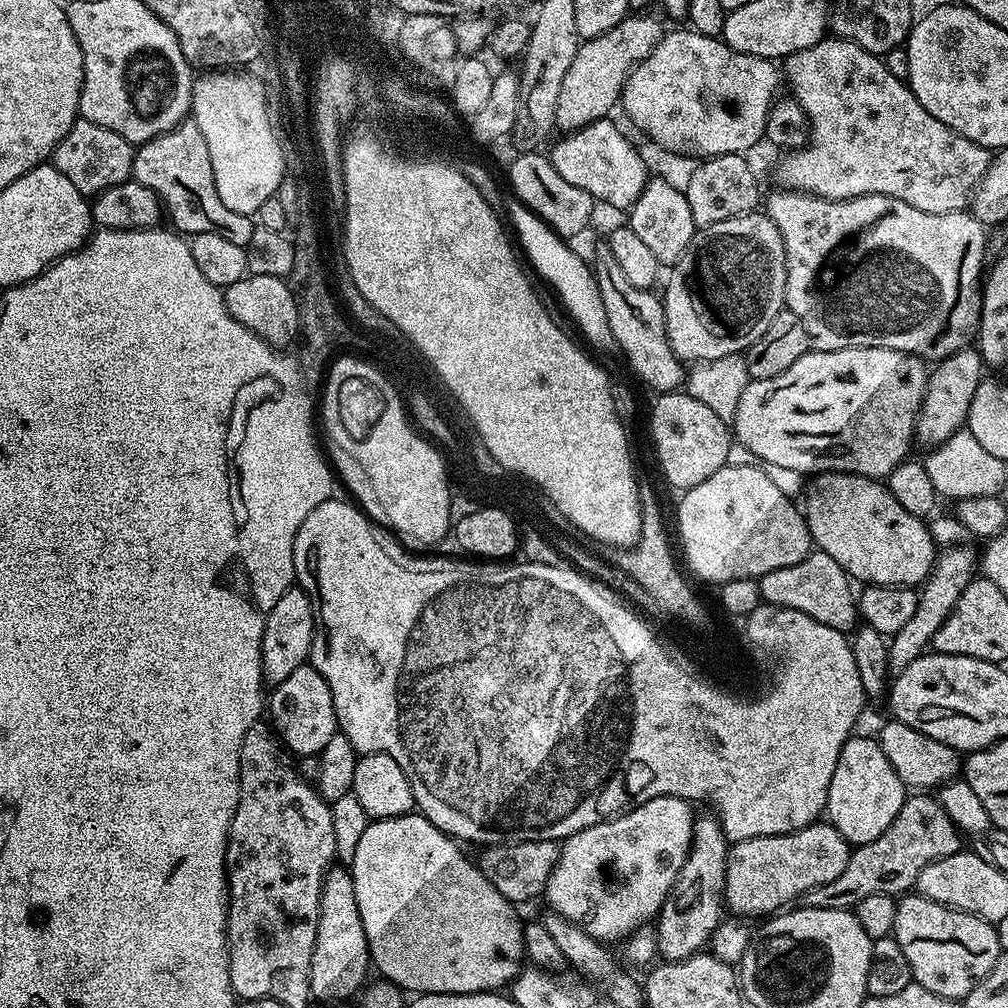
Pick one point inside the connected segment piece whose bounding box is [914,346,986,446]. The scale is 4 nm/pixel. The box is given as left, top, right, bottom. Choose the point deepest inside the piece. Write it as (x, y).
(944, 410)

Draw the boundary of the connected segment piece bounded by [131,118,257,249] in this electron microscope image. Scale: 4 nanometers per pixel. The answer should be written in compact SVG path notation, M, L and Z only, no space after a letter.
M186 118L176 128L169 132L163 132L161 136L155 136L145 144L135 149L132 158L131 179L137 180L142 186L149 188L153 195L159 197L163 211L172 219L171 227L180 234L195 234L209 232L219 234L222 238L234 242L234 246L242 246L247 249L250 238L254 234L257 225L252 216L243 216L234 210L230 210L218 198L216 183L214 182L214 170L210 166L210 150L206 150L206 138L202 138L202 130L198 130L196 121Z

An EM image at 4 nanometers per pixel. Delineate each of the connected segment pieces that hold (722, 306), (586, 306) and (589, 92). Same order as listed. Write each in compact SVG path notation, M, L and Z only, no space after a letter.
M763 211L747 212L745 216L726 218L726 222L714 222L714 226L697 231L694 241L697 256L694 258L694 280L700 283L698 290L699 310L703 317L711 317L724 327L724 346L704 348L700 352L710 354L710 360L734 353L743 353L754 341L766 334L766 326L784 308L786 266L784 243L780 231Z
M517 200L510 202L508 216L518 234L521 251L527 252L535 270L556 290L583 336L592 345L602 350L613 349L615 347L613 332L606 321L606 310L602 304L601 292L598 290L589 263L585 259L583 261L572 249L568 248L569 243L523 203Z
M629 14L618 26L606 30L606 34L584 40L577 47L574 62L570 62L566 78L562 78L562 90L558 90L556 128L561 133L575 132L605 119L608 111L621 103L628 76L658 47L665 34L654 17L644 15L648 14Z

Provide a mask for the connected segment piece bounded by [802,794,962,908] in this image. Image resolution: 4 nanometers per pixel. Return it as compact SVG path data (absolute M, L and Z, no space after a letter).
M909 795L902 810L898 810L894 822L890 822L890 826L886 826L886 830L882 830L882 834L878 834L874 842L851 849L846 870L842 870L842 874L838 874L834 882L826 882L804 893L803 907L848 908L862 898L870 898L870 894L895 897L897 894L907 893L926 866L961 851L960 839L958 829L954 827L935 795Z

